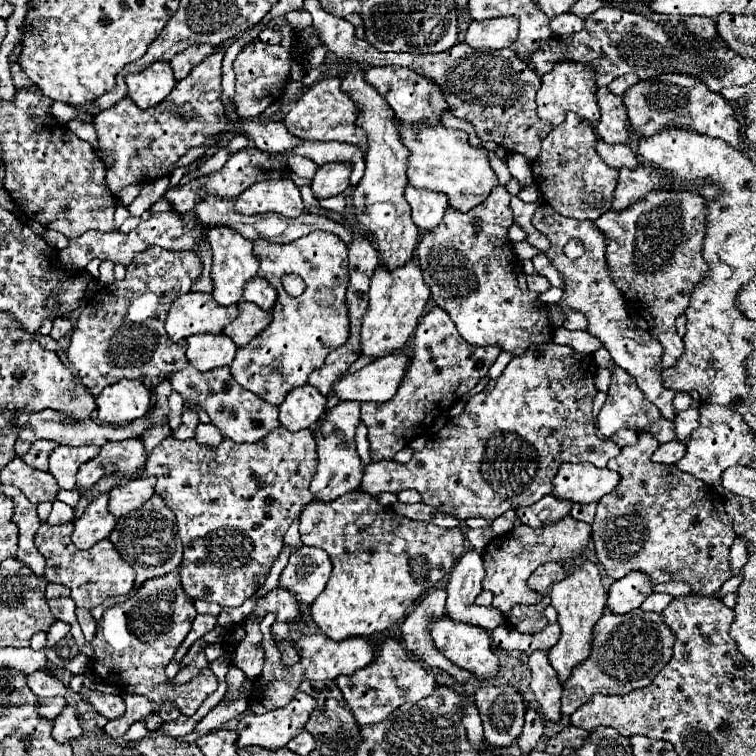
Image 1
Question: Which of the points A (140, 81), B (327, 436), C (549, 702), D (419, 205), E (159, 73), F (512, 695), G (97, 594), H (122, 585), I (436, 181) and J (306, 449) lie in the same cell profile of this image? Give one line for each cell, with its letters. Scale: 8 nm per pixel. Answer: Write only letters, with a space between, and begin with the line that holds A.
A E
B
C
D
F
G H
I
J

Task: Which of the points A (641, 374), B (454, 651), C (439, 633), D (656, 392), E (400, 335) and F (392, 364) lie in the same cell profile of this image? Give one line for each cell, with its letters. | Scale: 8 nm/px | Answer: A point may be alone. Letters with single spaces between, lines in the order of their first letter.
A D
B C
E
F

